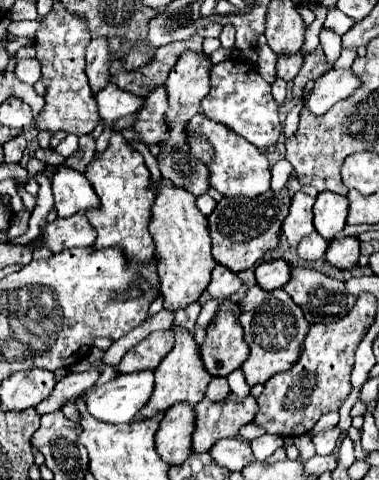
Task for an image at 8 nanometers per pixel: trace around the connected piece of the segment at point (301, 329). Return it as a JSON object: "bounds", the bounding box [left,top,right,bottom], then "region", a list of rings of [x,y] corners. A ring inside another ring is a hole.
{"bounds":[238,286,310,386],"region":[[[252,286],[244,298],[238,300],[240,306],[240,324],[244,328],[244,340],[250,346],[250,356],[242,364],[242,372],[248,386],[264,384],[278,372],[286,372],[298,360],[302,342],[310,324],[306,322],[302,310],[294,306],[292,298],[284,290],[266,292],[258,286]]]}

